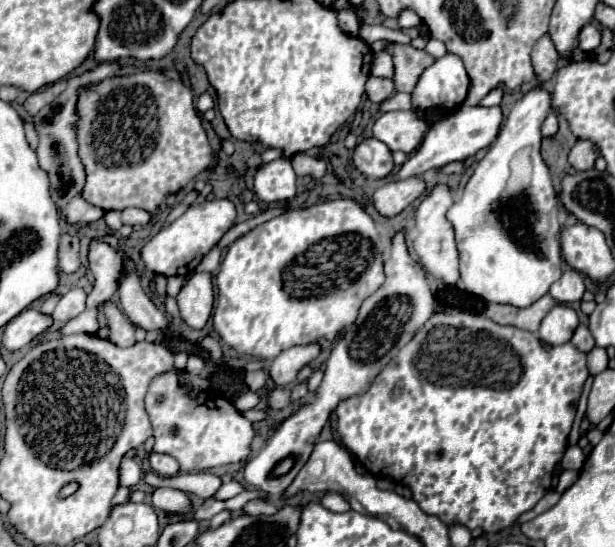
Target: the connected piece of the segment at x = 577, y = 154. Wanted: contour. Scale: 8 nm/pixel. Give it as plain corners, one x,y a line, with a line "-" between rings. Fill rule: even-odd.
578,139
576,145
574,145
572,151
570,151
568,161
572,163
572,167
574,167
576,171
588,171
588,169
594,167
596,157
598,157
598,151
596,151
594,143
592,143
592,141

